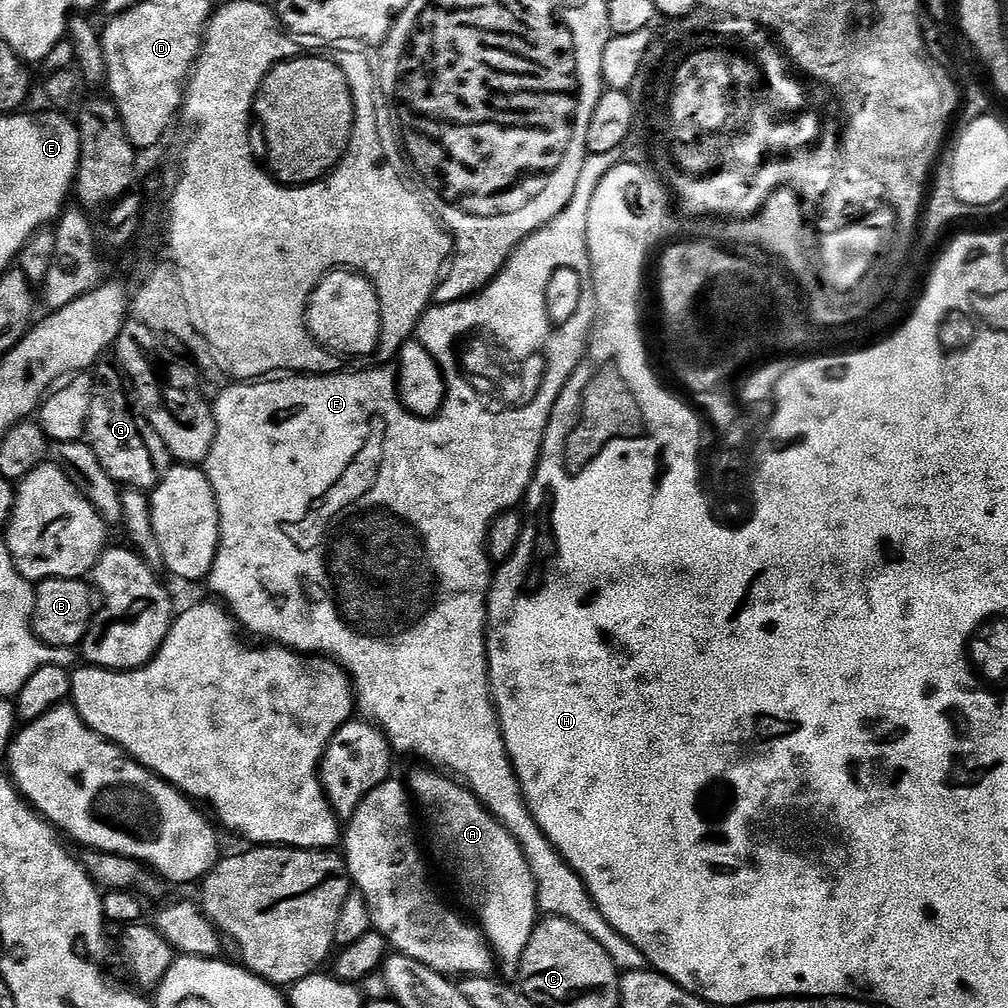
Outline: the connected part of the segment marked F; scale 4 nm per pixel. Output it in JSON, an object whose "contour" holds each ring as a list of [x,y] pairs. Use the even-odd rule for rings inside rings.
{"contour":[[[585,166],[582,170],[582,174],[578,178],[578,186],[576,187],[574,198],[570,198],[570,206],[566,206],[566,210],[562,210],[562,214],[558,214],[558,218],[554,218],[550,221],[545,228],[539,228],[537,232],[530,234],[524,239],[524,241],[514,249],[511,256],[508,257],[508,261],[504,263],[502,271],[500,271],[481,292],[477,292],[475,296],[467,296],[465,300],[455,300],[449,304],[436,304],[435,306],[429,307],[428,311],[425,312],[423,318],[420,320],[420,325],[416,328],[414,336],[415,339],[419,340],[422,346],[433,355],[434,359],[439,361],[440,369],[444,373],[444,380],[447,384],[447,396],[444,400],[444,406],[436,416],[432,416],[428,419],[412,416],[411,413],[403,407],[400,402],[400,389],[397,387],[397,369],[392,366],[380,366],[384,368],[368,368],[372,366],[364,366],[361,367],[364,368],[361,372],[339,370],[327,374],[284,374],[279,378],[261,378],[255,382],[232,382],[225,386],[214,398],[212,413],[216,419],[216,437],[214,438],[214,446],[210,446],[210,454],[207,460],[204,461],[202,467],[204,471],[208,473],[208,481],[216,495],[218,514],[220,515],[218,554],[214,558],[214,566],[210,570],[206,584],[207,587],[212,587],[214,595],[221,596],[221,598],[216,598],[219,598],[222,601],[223,607],[235,617],[239,627],[241,629],[249,628],[254,635],[265,636],[265,638],[268,639],[265,641],[271,642],[276,646],[291,648],[293,652],[319,654],[335,660],[354,681],[354,704],[358,709],[359,715],[363,717],[363,719],[375,724],[377,728],[382,729],[397,753],[405,752],[408,756],[417,756],[420,762],[423,762],[425,765],[435,766],[437,769],[459,778],[467,787],[471,788],[472,792],[483,802],[484,807],[488,809],[491,816],[495,818],[503,828],[510,830],[510,834],[514,834],[514,838],[518,842],[518,846],[522,846],[522,850],[526,854],[526,862],[530,862],[530,870],[534,874],[537,909],[539,909],[544,916],[566,918],[570,922],[574,922],[574,926],[578,926],[578,930],[586,930],[586,934],[590,934],[590,938],[594,938],[594,942],[598,942],[598,946],[602,946],[602,950],[606,950],[606,954],[610,954],[610,958],[616,964],[617,969],[619,969],[621,973],[625,973],[647,969],[649,967],[647,958],[642,954],[642,950],[638,950],[638,946],[634,946],[622,934],[618,934],[618,930],[614,930],[614,926],[610,926],[610,922],[606,922],[602,910],[598,910],[596,904],[590,898],[590,894],[586,890],[582,878],[578,878],[578,874],[575,870],[560,857],[560,851],[552,845],[550,838],[546,838],[542,826],[538,826],[534,814],[528,809],[528,803],[522,794],[520,783],[516,777],[516,771],[510,762],[508,751],[504,745],[504,735],[500,729],[500,719],[496,717],[496,706],[492,699],[492,686],[488,683],[488,637],[486,635],[488,631],[488,591],[492,588],[492,577],[494,575],[494,565],[488,558],[488,531],[498,516],[501,516],[503,512],[513,511],[513,509],[517,507],[516,503],[518,503],[519,500],[521,503],[521,501],[527,497],[528,488],[532,485],[532,476],[536,472],[536,464],[540,461],[540,447],[544,441],[544,431],[548,425],[548,419],[554,410],[554,406],[558,402],[558,398],[562,394],[562,390],[566,386],[566,382],[571,378],[574,374],[574,370],[582,362],[584,352],[588,349],[588,338],[592,334],[592,325],[596,322],[596,295],[592,289],[594,273],[592,263],[588,257],[588,235],[586,234],[586,226],[590,222],[590,198],[594,198],[594,190],[598,190],[599,181],[600,176],[596,174],[592,176],[592,168]],[[552,268],[556,268],[556,318],[554,318],[554,314],[548,316],[548,312],[544,312],[544,308],[542,308],[542,292],[544,292],[544,284],[546,284],[546,280],[548,280]]]}

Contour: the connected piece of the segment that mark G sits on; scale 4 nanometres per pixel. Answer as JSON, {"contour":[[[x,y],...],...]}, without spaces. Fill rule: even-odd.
{"contour":[[[108,358],[96,361],[92,378],[92,401],[88,415],[86,443],[98,454],[102,470],[124,488],[151,490],[157,488],[162,478],[173,467],[174,461],[168,455],[162,438],[150,426],[140,411],[140,405],[120,365]]]}

